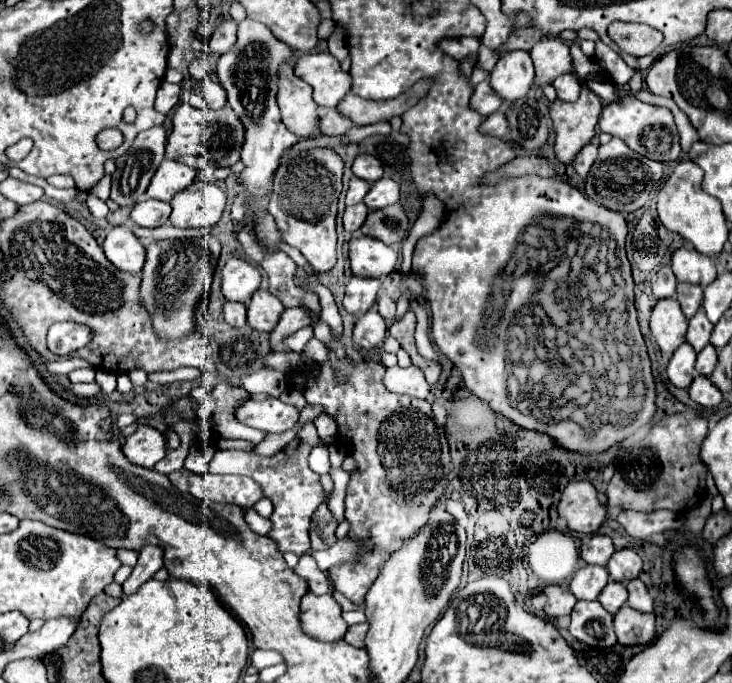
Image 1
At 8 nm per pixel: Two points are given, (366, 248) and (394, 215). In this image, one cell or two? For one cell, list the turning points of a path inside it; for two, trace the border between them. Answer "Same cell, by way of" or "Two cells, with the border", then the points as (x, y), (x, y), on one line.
Two cells, with the border (359, 233), (364, 234), (369, 238), (379, 239), (382, 243), (385, 243), (386, 245), (396, 247)

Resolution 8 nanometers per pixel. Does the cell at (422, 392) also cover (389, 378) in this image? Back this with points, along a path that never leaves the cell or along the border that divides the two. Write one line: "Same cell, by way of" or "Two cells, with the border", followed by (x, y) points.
Same cell, by way of (413, 382)

